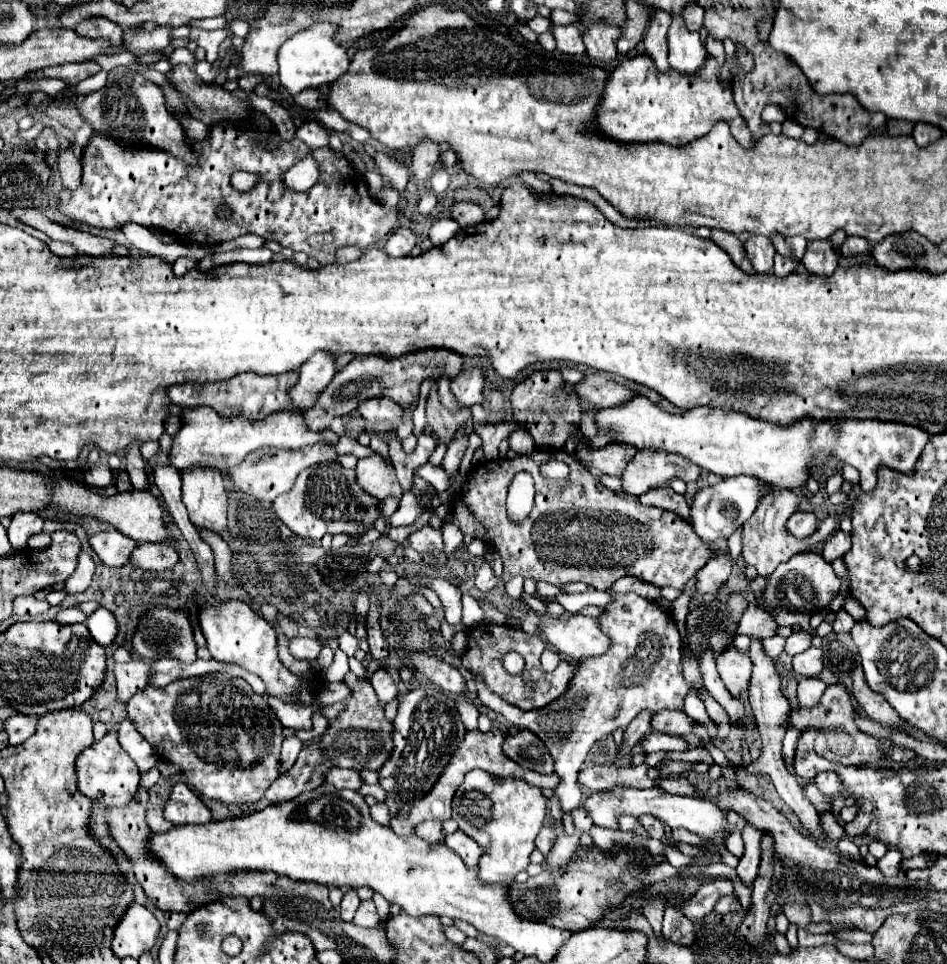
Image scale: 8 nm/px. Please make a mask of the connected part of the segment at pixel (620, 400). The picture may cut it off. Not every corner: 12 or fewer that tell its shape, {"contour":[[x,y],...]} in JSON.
{"contour":[[600,374],[576,384],[580,400],[594,410],[622,406],[636,398],[624,384]]}

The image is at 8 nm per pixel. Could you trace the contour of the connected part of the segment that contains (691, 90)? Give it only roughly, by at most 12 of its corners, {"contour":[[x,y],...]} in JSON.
{"contour":[[648,54],[616,66],[596,126],[620,142],[688,144],[726,120],[752,132],[714,56],[694,74]]}

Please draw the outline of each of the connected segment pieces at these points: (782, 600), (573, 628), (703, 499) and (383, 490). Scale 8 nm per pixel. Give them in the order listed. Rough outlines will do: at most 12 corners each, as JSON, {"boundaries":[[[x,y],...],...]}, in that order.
{"boundaries":[[[816,552],[768,576],[762,600],[780,626],[832,602],[842,580]],[[528,610],[522,628],[560,654],[602,656],[610,638],[596,618],[566,622]],[[754,476],[724,478],[692,502],[704,546],[732,536],[774,490]],[[380,454],[358,460],[360,486],[380,500],[402,498],[392,464]]]}

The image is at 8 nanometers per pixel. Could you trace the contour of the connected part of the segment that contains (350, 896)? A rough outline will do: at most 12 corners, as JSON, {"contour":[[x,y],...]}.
{"contour":[[346,890],[340,914],[352,922],[360,898],[356,890]]}

